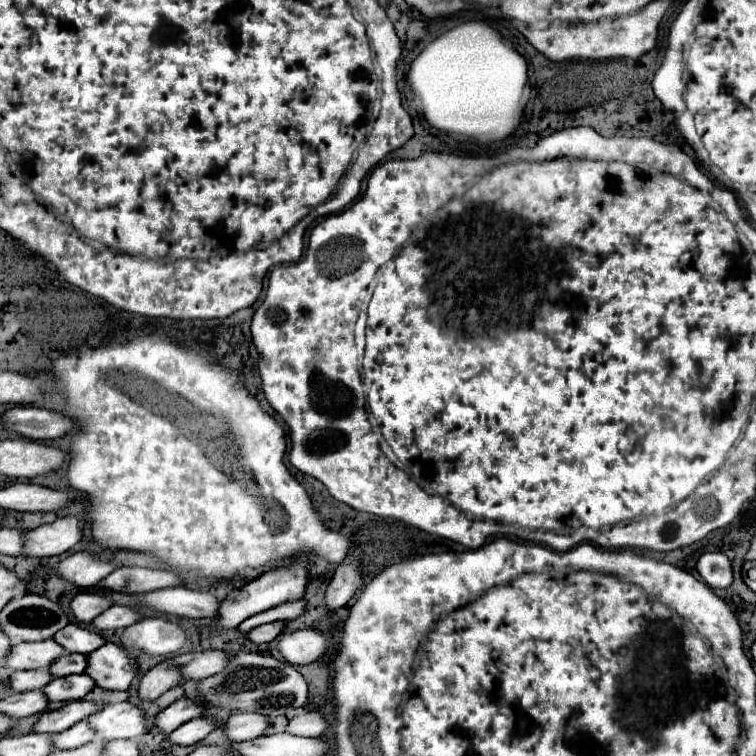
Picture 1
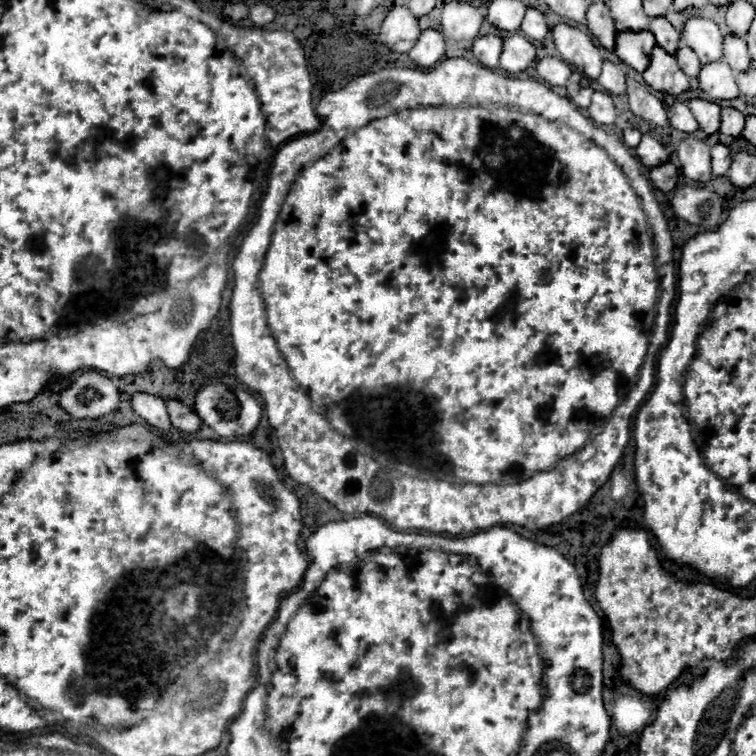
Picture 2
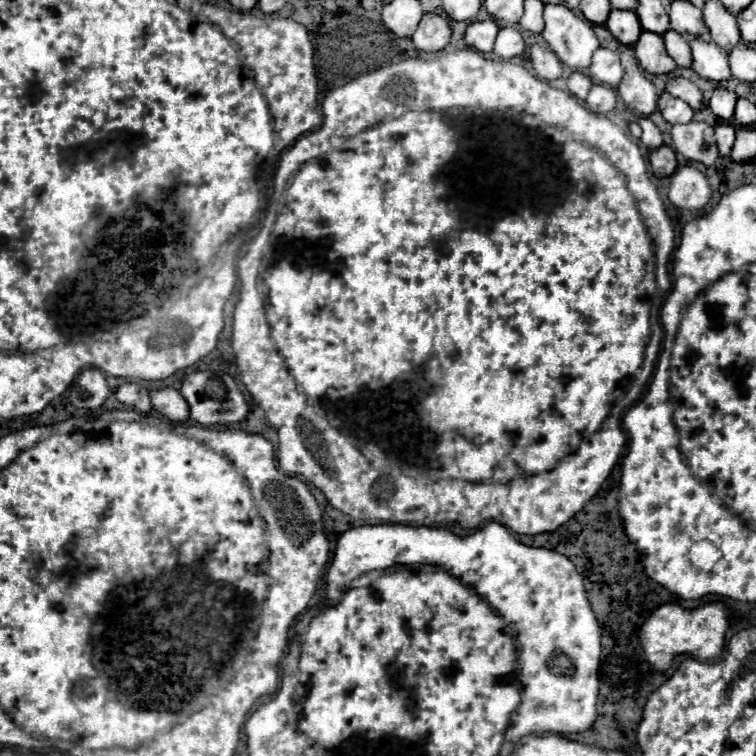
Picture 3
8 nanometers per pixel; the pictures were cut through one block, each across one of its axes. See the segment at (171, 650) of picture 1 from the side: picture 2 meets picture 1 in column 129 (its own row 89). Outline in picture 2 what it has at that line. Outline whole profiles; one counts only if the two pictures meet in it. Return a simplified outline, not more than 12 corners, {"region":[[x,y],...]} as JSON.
{"region":[[626,78],[630,110],[656,126],[670,126],[666,108],[646,84]]}

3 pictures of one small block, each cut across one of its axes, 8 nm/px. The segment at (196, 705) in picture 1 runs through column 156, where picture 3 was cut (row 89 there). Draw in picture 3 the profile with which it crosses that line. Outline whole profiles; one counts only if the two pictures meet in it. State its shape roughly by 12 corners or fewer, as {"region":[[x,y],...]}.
{"region":[[726,88],[712,92],[708,106],[720,118],[732,118],[738,96]]}

